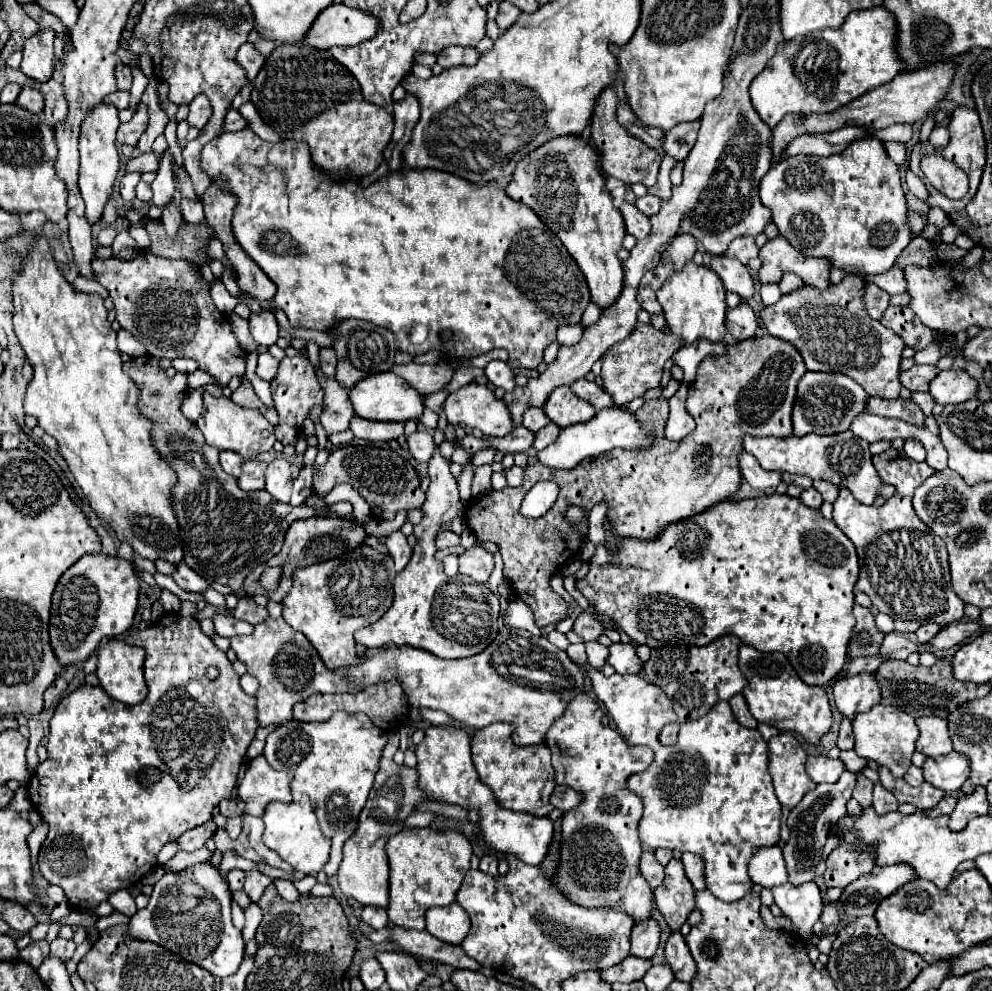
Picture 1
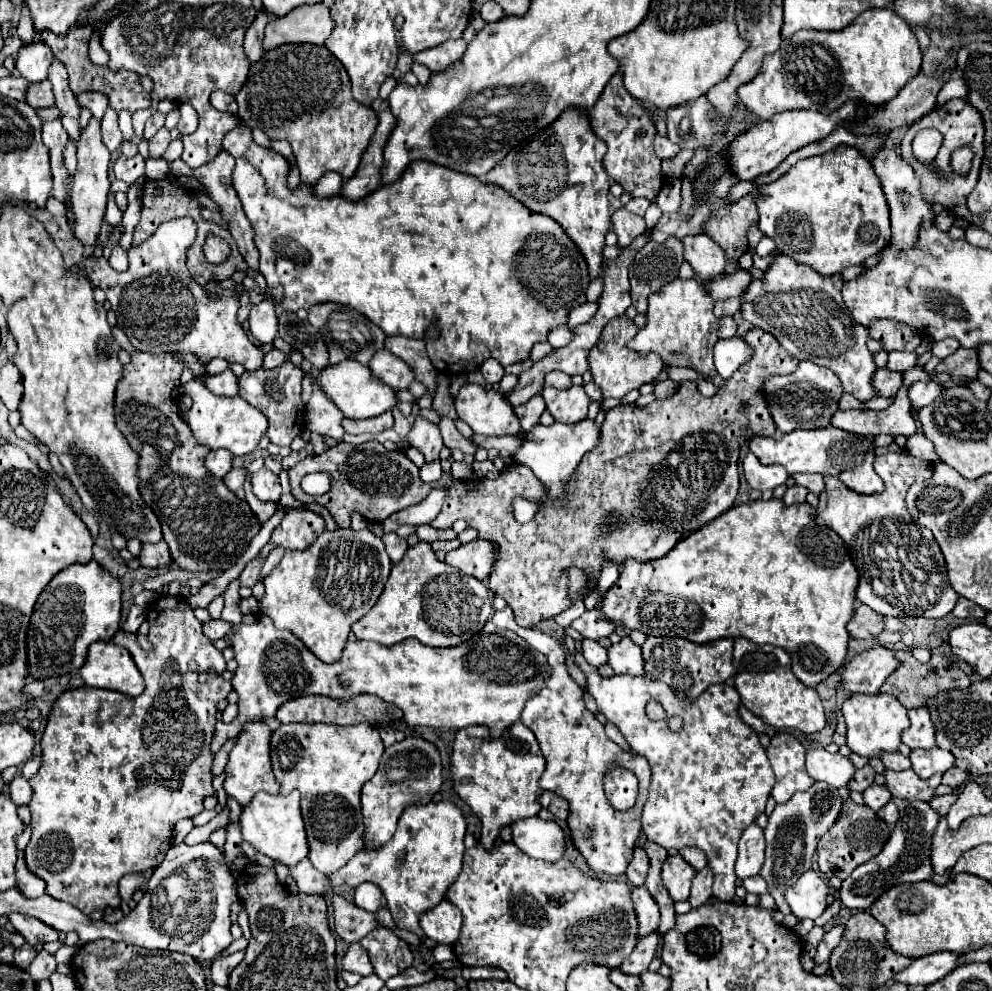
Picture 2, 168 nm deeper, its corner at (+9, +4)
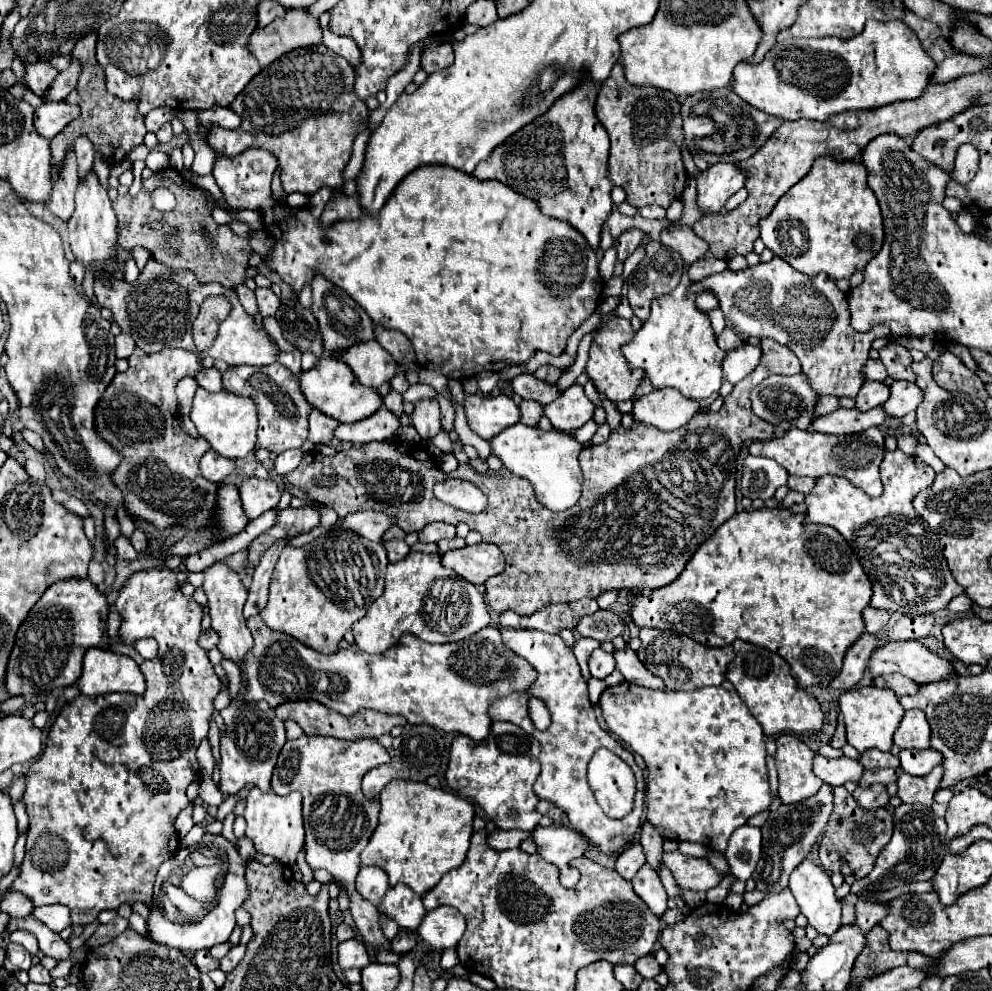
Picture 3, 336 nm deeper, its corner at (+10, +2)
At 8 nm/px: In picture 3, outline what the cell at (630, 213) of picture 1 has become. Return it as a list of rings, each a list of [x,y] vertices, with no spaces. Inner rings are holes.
[[[630,228],[626,232],[622,232],[616,240],[616,250],[618,250],[618,260],[626,260],[626,256],[630,256],[630,252],[634,252],[642,240],[644,232],[638,228]]]

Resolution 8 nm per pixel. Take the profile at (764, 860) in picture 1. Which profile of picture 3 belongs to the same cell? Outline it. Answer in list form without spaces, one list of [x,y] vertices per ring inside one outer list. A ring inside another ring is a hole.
[[[744,824],[740,826],[728,842],[726,848],[726,860],[730,864],[730,872],[738,880],[748,880],[760,860],[762,852],[762,834],[760,828]]]

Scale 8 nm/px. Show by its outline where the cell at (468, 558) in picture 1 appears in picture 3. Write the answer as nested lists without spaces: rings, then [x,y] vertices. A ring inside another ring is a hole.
[[[480,542],[474,546],[464,546],[460,550],[450,550],[442,556],[442,564],[454,570],[464,580],[482,586],[488,578],[504,570],[504,556],[496,544]]]

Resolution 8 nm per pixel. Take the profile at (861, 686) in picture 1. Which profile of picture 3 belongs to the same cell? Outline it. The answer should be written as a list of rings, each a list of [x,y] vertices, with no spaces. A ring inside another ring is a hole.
[[[916,640],[886,642],[872,652],[868,662],[868,672],[872,676],[886,676],[898,672],[918,684],[942,680],[952,670],[954,668],[946,658],[930,652]]]

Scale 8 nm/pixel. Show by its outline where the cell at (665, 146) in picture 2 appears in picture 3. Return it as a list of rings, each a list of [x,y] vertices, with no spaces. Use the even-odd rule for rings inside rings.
[[[718,162],[700,170],[698,182],[698,206],[706,214],[716,214],[722,210],[724,202],[744,186],[744,176],[738,162]]]

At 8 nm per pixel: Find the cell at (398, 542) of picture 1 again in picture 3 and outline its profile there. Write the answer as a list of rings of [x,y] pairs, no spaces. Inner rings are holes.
[[[396,538],[390,540],[390,542],[386,542],[384,546],[386,546],[390,562],[398,562],[398,560],[402,560],[410,552],[410,546],[404,540],[396,540]]]

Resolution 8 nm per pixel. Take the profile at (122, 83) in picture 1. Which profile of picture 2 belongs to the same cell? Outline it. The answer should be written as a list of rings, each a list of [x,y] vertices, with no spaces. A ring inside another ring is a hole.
[[[75,26],[69,30],[69,34],[65,38],[61,36],[55,36],[51,32],[43,32],[43,42],[53,50],[55,58],[61,60],[65,66],[67,66],[67,72],[69,72],[69,88],[73,94],[81,94],[81,92],[103,92],[107,98],[109,98],[109,106],[115,110],[115,112],[121,112],[121,110],[129,110],[129,112],[135,112],[139,108],[149,108],[151,106],[151,94],[143,90],[141,86],[141,76],[135,72],[109,72],[105,66],[95,66],[91,60],[89,60],[89,52],[87,52],[87,46],[89,46],[89,38],[91,38],[93,30],[91,26],[79,26],[79,30],[75,30]]]

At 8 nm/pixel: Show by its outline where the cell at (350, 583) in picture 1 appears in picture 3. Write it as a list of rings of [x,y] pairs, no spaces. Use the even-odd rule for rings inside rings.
[[[342,528],[302,548],[286,546],[274,568],[268,604],[262,608],[260,618],[268,628],[294,636],[308,648],[334,654],[338,652],[338,642],[344,632],[368,612],[378,596],[382,596],[386,566],[384,544],[362,540],[356,532],[342,532]]]

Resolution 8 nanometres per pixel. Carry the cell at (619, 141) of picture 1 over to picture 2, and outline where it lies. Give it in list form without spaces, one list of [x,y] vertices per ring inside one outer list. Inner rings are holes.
[[[617,72],[601,92],[595,106],[589,110],[589,118],[593,132],[607,142],[609,150],[605,154],[603,166],[609,172],[609,176],[617,184],[621,184],[623,190],[631,194],[631,198],[647,198],[653,202],[665,184],[665,174],[661,170],[661,158],[653,150],[653,138],[657,130],[647,114],[659,114],[659,110],[655,106],[649,106],[647,102],[641,102],[639,106],[639,102],[641,100],[633,98],[631,108],[631,94],[627,94],[623,86],[623,76],[621,72]]]

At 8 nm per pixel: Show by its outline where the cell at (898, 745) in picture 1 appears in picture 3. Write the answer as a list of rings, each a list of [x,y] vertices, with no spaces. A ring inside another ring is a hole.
[[[876,686],[854,688],[854,690],[844,692],[838,702],[840,702],[840,712],[844,716],[846,738],[850,746],[854,746],[858,752],[866,752],[870,748],[890,752],[894,744],[892,736],[906,712],[890,688],[876,688]]]

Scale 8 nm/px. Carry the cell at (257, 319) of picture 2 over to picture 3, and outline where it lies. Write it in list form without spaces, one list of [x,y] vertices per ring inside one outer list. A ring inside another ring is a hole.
[[[258,288],[256,290],[256,300],[258,300],[258,310],[260,310],[260,316],[262,318],[268,318],[268,316],[274,316],[280,302],[278,298],[274,296],[274,292],[270,288]]]

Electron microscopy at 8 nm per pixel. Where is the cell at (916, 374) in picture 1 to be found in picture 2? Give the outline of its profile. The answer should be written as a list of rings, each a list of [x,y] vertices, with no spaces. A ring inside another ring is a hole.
[[[877,370],[873,374],[873,388],[877,390],[879,396],[891,398],[897,394],[897,390],[903,384],[903,374],[901,372],[889,372],[889,370]]]

